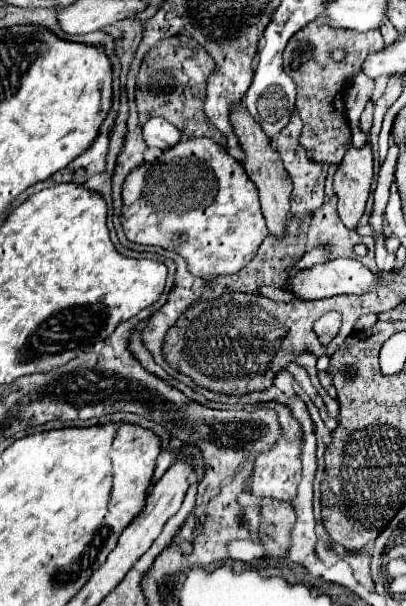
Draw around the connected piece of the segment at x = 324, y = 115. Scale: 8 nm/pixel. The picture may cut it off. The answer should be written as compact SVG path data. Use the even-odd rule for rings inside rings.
M322 16L306 24L300 32L296 32L290 38L284 50L284 72L298 86L296 110L300 112L300 118L304 122L300 146L304 146L306 150L314 150L316 162L340 164L340 160L344 158L344 152L352 138L344 108L344 90L348 82L358 72L362 72L362 62L366 60L366 56L380 48L384 48L380 30L368 30L368 32L336 30L330 28ZM336 48L346 50L346 58L342 62L334 62L330 58L330 52Z

